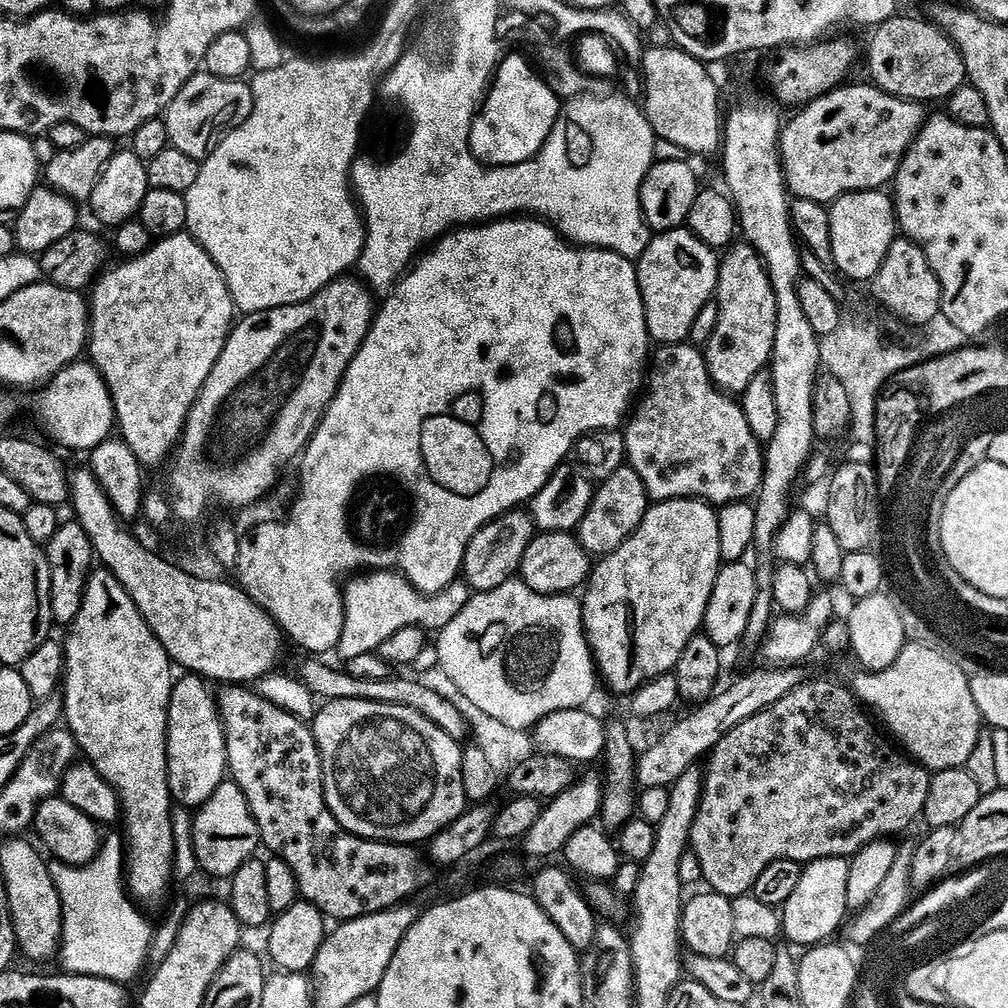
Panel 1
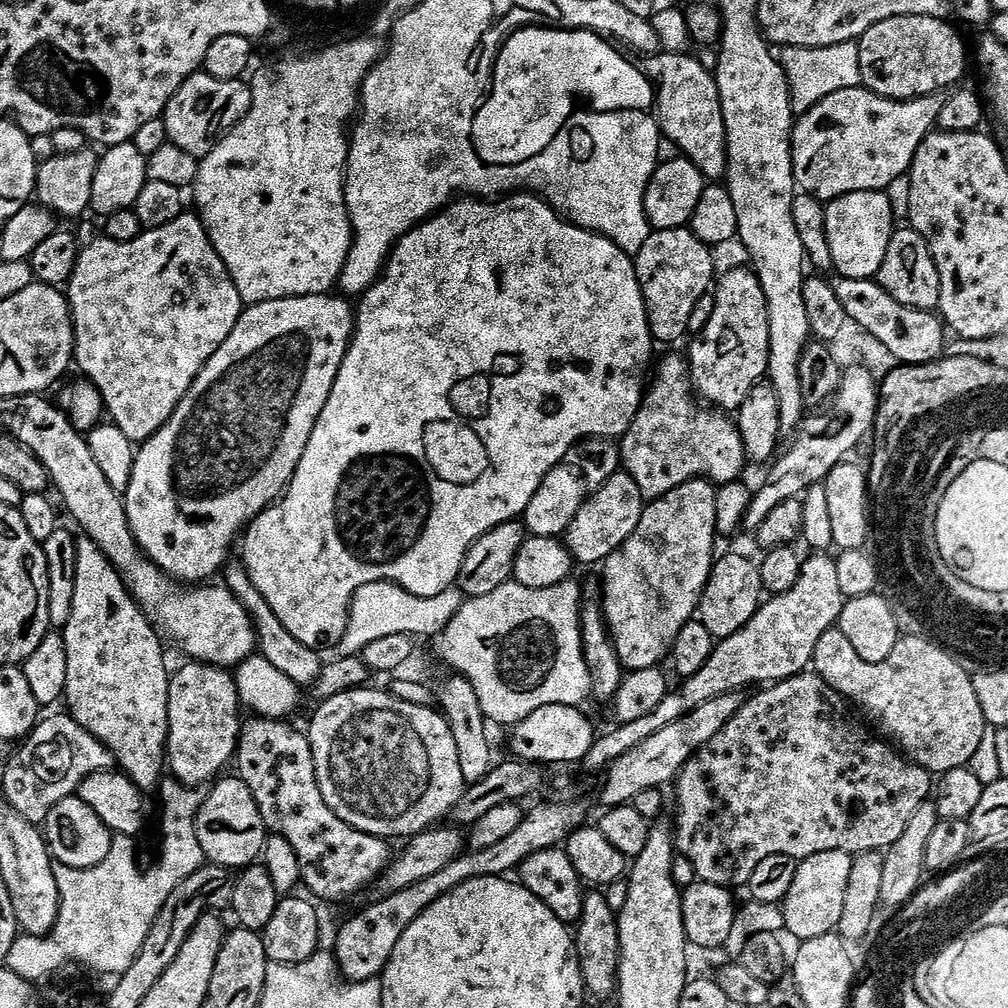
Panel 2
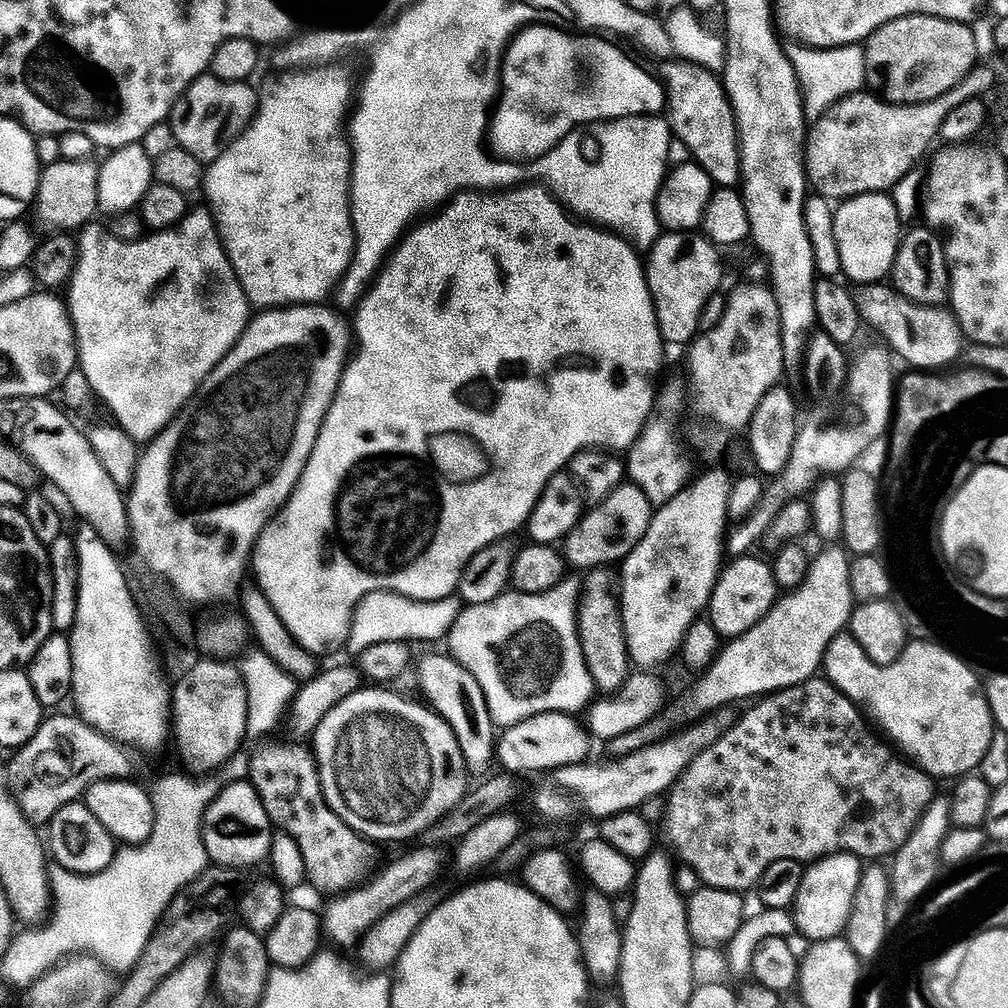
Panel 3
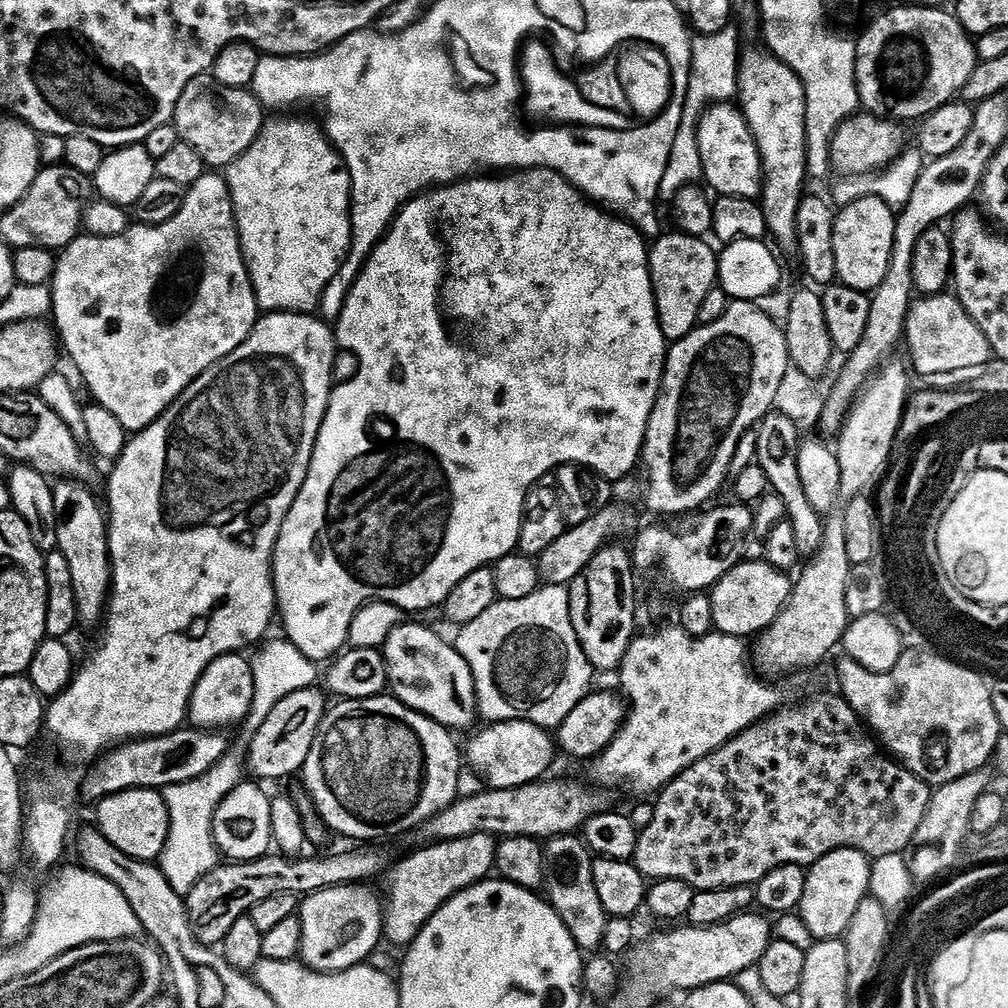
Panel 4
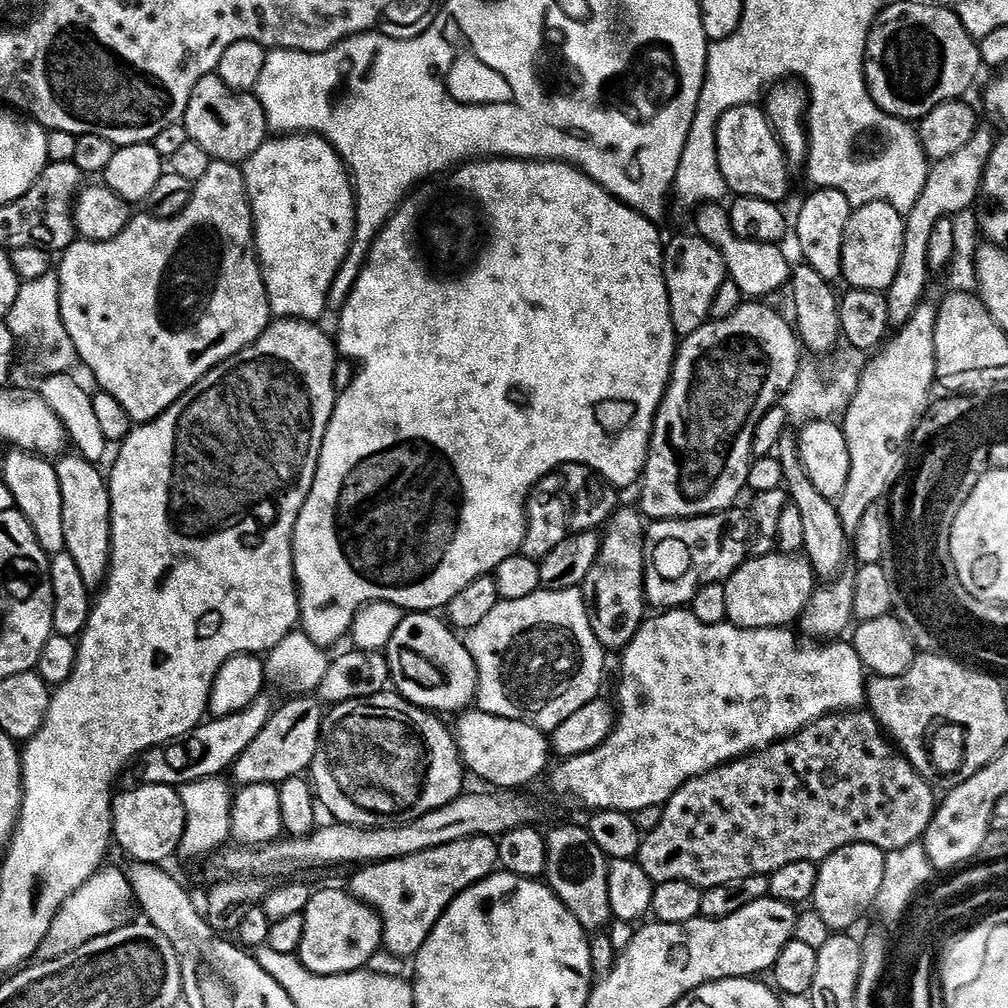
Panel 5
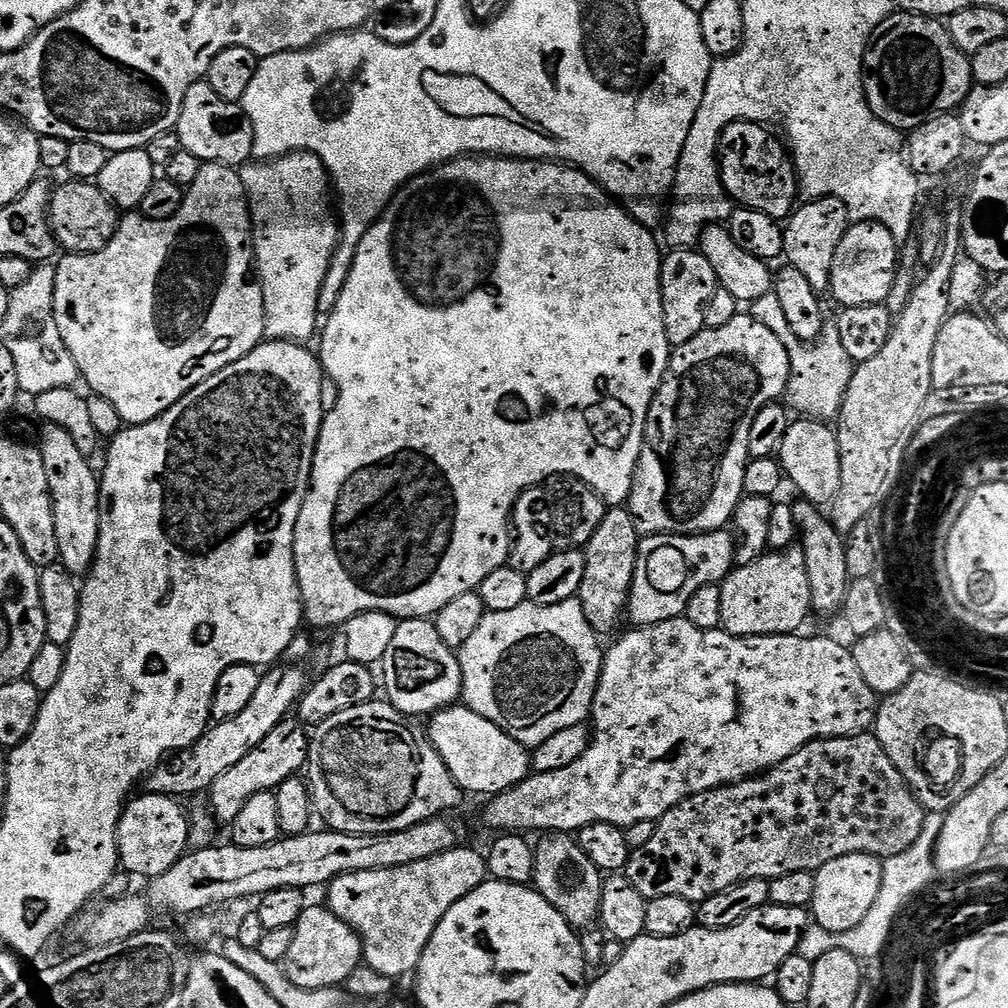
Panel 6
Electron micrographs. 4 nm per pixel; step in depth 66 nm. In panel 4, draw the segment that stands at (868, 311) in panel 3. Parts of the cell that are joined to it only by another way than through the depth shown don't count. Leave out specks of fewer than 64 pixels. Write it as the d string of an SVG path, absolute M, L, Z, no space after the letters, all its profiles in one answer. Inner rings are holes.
M952 294L915 299L909 308L906 336L909 336L911 365L919 377L961 374L970 366L982 366L994 359L992 341Z

